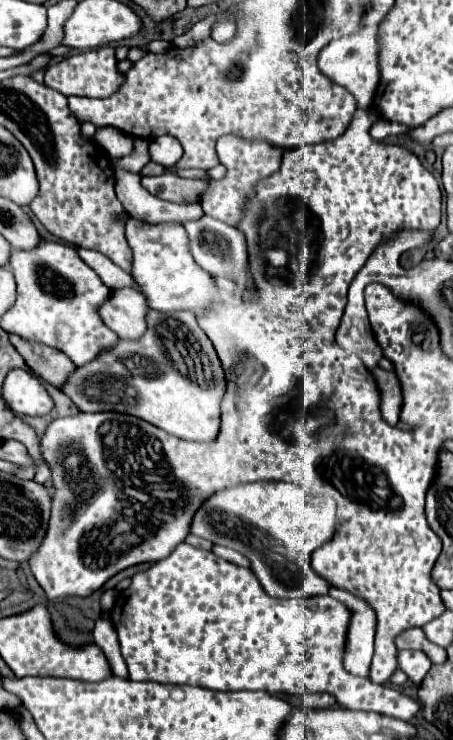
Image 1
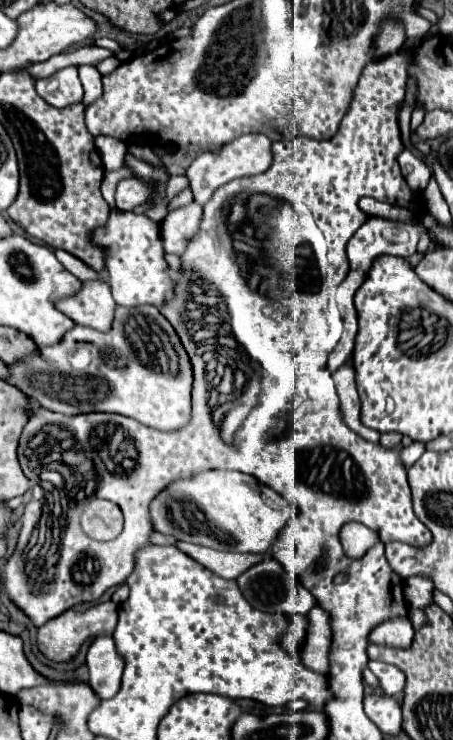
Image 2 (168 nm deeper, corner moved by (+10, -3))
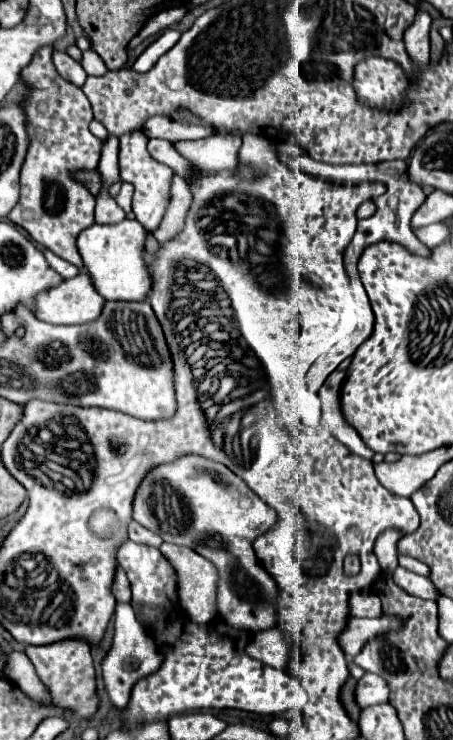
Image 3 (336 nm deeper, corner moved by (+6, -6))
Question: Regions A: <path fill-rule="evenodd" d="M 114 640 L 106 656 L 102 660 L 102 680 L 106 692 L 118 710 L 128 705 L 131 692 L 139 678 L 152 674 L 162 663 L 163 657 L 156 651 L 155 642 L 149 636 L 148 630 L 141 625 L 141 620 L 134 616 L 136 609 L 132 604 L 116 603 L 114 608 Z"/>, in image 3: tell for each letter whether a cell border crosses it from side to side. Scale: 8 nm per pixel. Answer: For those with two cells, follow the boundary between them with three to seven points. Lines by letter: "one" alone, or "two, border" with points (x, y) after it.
A: one

